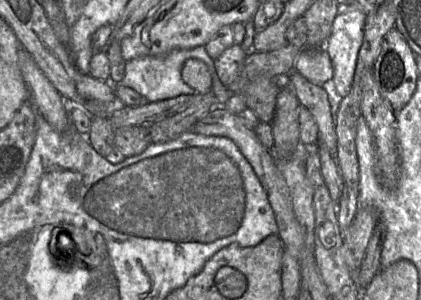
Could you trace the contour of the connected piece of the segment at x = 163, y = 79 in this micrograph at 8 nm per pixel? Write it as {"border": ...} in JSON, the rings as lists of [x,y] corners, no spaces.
{"border":[[[204,46],[189,49],[175,49],[163,56],[143,56],[125,62],[125,73],[121,85],[129,87],[141,94],[147,103],[171,99],[180,95],[193,95],[196,90],[188,86],[182,79],[182,69],[186,60],[194,58],[206,64],[211,76],[211,93],[217,99],[218,105],[223,105],[231,93],[219,80],[214,60],[207,54]]]}

